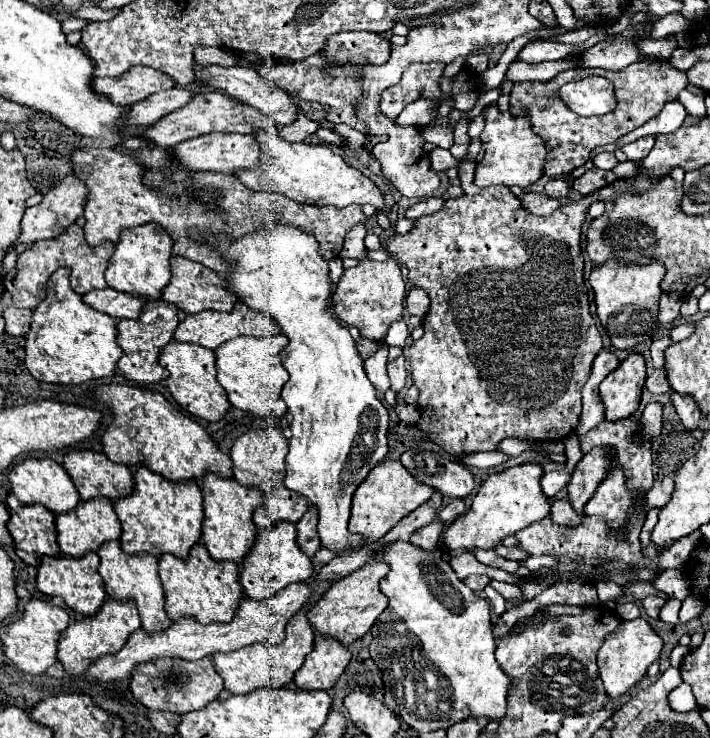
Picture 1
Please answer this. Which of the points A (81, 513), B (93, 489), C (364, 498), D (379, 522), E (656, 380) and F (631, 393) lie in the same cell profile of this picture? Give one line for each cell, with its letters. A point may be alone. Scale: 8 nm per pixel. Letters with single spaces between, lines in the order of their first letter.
A
B
C D
E
F

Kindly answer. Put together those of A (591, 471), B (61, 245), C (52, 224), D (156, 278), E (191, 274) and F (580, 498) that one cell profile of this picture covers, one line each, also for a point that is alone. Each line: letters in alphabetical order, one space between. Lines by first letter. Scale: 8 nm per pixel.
A F
B
C
D
E

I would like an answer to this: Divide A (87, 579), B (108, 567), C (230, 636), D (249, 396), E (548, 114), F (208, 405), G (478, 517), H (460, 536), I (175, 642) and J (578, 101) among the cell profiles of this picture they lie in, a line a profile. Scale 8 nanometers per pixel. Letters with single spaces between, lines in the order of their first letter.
A
B
C I
D
E
F
G H
J

